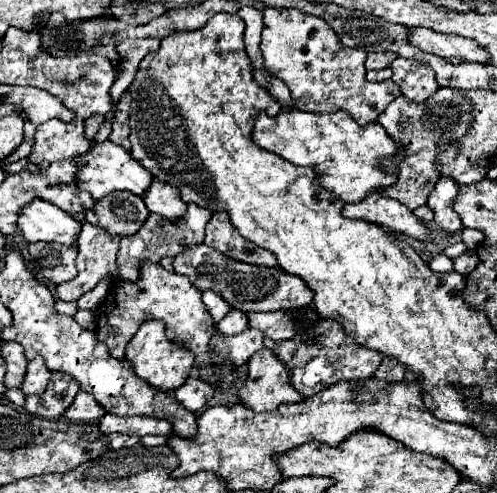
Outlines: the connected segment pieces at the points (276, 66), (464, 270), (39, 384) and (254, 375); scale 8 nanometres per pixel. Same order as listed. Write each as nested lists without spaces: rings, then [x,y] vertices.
[[[263,10],[263,22],[263,68],[289,86],[297,110],[317,114],[343,110],[359,126],[367,126],[377,120],[389,102],[401,96],[399,86],[391,80],[369,82],[365,78],[367,52],[343,46],[323,18],[301,14],[299,10]]]
[[[467,250],[463,256],[453,260],[453,268],[463,276],[467,276],[477,264],[479,264],[479,256],[477,256],[477,252],[471,252],[471,250]]]
[[[35,358],[29,362],[29,370],[25,374],[23,382],[23,394],[43,394],[47,388],[47,382],[51,378],[51,370],[45,366],[43,358]]]
[[[263,348],[249,360],[249,380],[241,388],[239,398],[251,410],[277,410],[281,402],[297,402],[301,394],[291,386],[287,366],[273,350]]]

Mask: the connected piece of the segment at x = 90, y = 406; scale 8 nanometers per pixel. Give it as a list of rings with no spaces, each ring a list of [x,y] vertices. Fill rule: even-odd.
[[[79,392],[75,396],[73,406],[69,406],[69,410],[63,414],[69,422],[89,422],[89,420],[97,420],[101,416],[105,416],[107,412],[101,410],[101,406],[85,392]]]

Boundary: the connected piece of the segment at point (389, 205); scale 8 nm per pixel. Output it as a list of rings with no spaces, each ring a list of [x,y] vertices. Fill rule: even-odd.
[[[379,192],[369,194],[369,198],[365,198],[365,202],[345,204],[343,214],[351,216],[351,218],[363,218],[363,220],[379,224],[391,232],[401,232],[401,234],[417,238],[421,242],[431,240],[431,236],[429,236],[431,230],[425,226],[425,222],[421,222],[401,202],[385,198]]]

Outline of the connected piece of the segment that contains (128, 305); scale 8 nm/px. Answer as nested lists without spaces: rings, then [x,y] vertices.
[[[145,262],[145,266],[141,268],[139,282],[133,282],[133,284],[119,282],[113,288],[113,292],[109,294],[109,298],[95,310],[95,314],[97,314],[97,338],[101,338],[101,342],[107,344],[109,354],[113,358],[119,358],[119,360],[125,358],[125,346],[135,336],[137,328],[145,320],[155,318],[155,320],[163,320],[167,324],[169,340],[173,340],[177,344],[185,344],[195,354],[195,360],[199,366],[197,376],[203,382],[213,386],[217,392],[225,392],[237,380],[237,366],[227,358],[219,358],[209,348],[209,342],[215,336],[217,328],[201,300],[201,290],[197,290],[189,282],[189,278],[175,274],[175,272],[167,272],[161,264]]]

